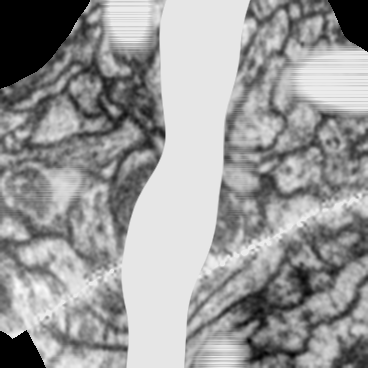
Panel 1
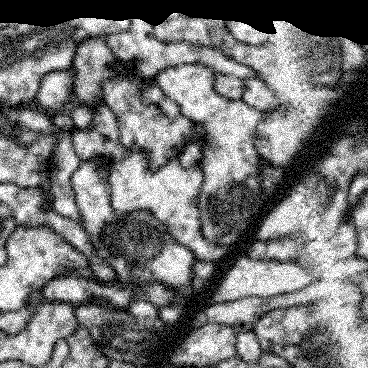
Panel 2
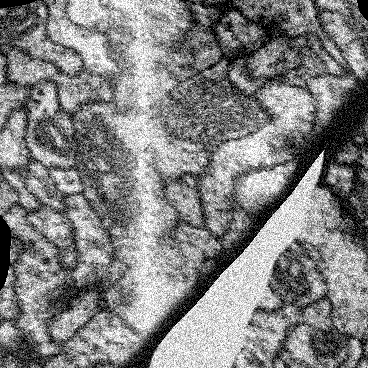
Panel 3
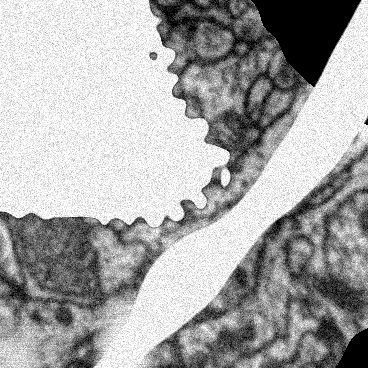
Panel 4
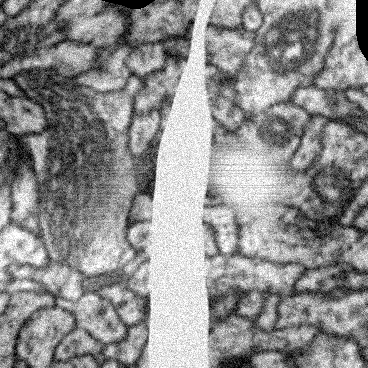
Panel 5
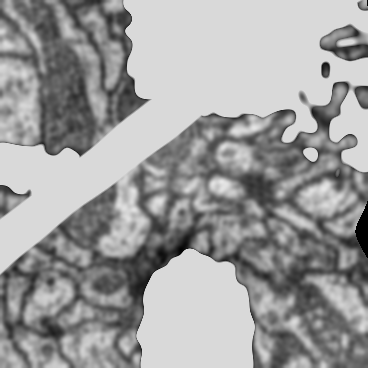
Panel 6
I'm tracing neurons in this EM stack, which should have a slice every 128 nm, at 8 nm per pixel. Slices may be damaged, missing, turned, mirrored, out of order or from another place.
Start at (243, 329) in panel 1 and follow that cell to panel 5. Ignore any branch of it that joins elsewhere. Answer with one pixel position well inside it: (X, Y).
(79, 343)

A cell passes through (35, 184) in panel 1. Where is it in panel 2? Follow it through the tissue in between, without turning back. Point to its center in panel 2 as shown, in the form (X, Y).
(145, 126)

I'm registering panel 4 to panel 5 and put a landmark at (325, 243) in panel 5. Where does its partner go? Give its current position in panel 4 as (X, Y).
(248, 161)

